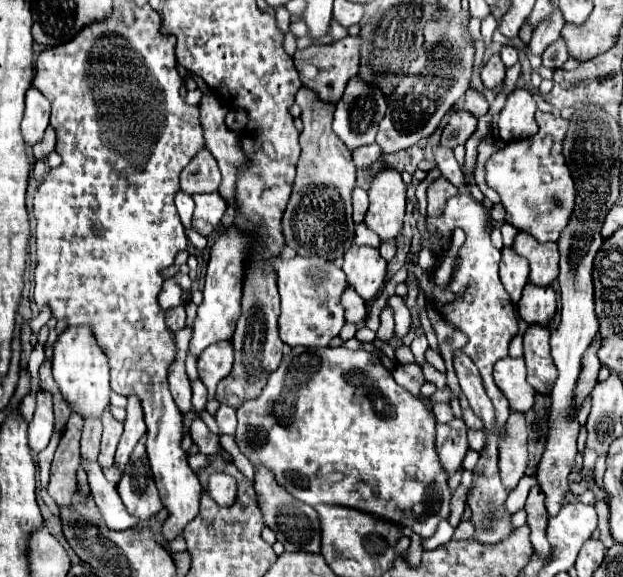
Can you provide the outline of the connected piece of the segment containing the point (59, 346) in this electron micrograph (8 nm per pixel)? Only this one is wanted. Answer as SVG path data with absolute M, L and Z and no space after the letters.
M66 327L56 343L54 343L54 359L52 359L54 381L58 383L66 403L74 413L82 417L100 417L102 411L110 405L110 375L108 375L108 359L94 339L90 327Z

